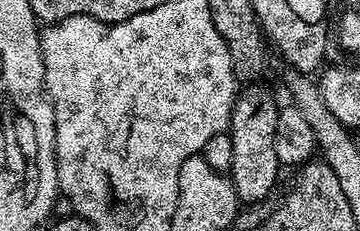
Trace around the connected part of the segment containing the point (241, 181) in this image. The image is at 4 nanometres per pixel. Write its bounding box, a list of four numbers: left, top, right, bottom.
[229,83,281,206]

